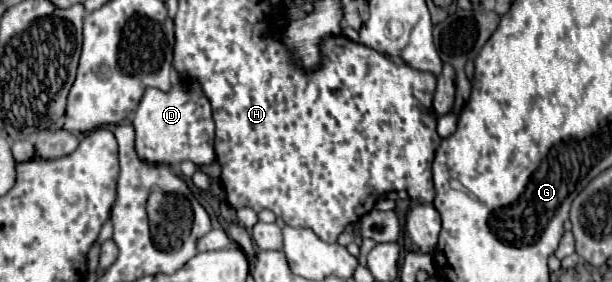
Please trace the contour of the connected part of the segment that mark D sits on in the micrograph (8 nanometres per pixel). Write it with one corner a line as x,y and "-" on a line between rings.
181,78
169,92
147,88
139,108
133,116
135,148
143,160
175,166
183,160
191,160
197,166
207,166
215,160
215,122
211,104
197,80

